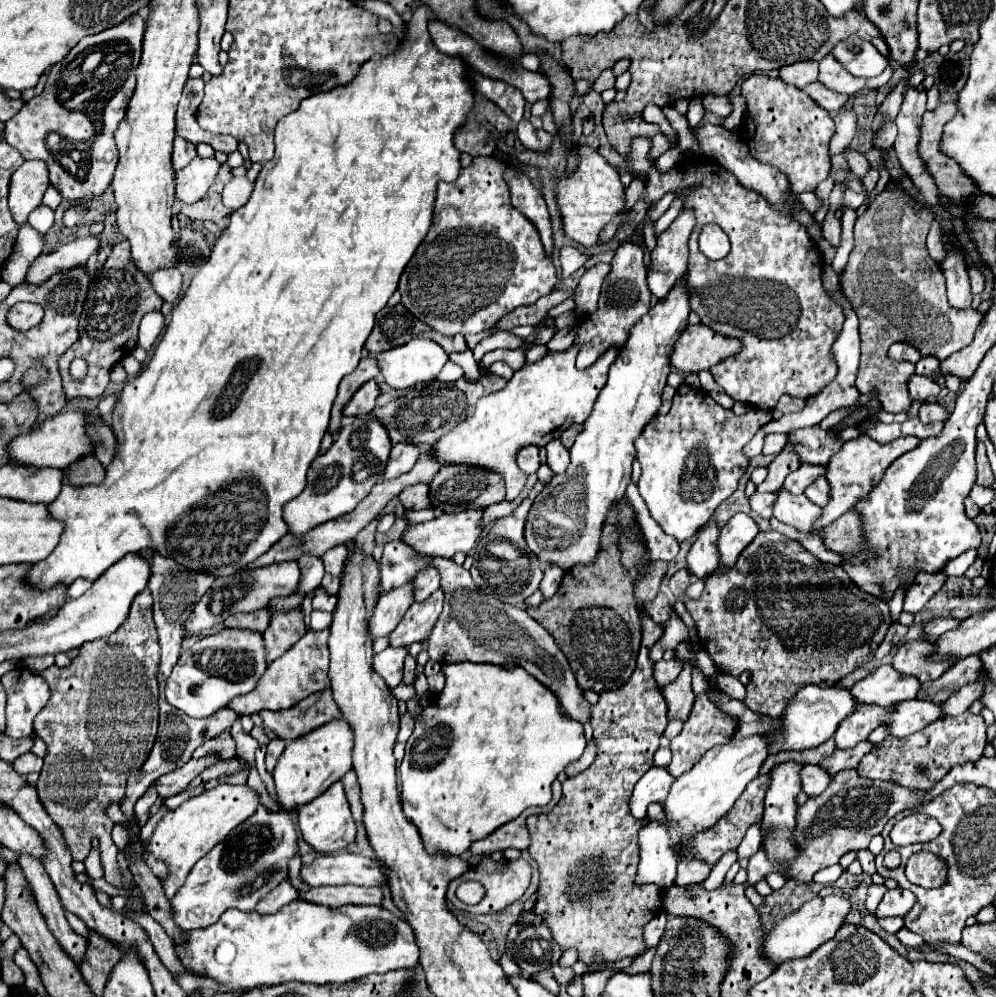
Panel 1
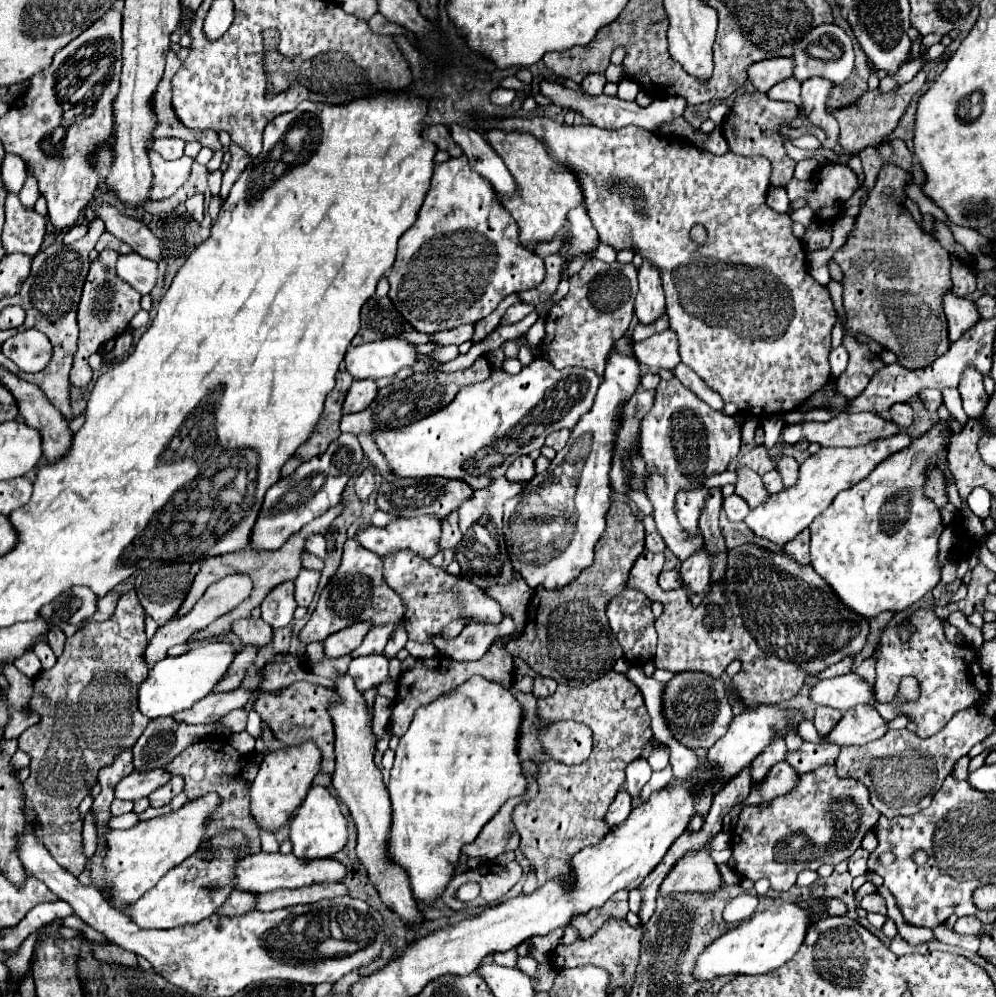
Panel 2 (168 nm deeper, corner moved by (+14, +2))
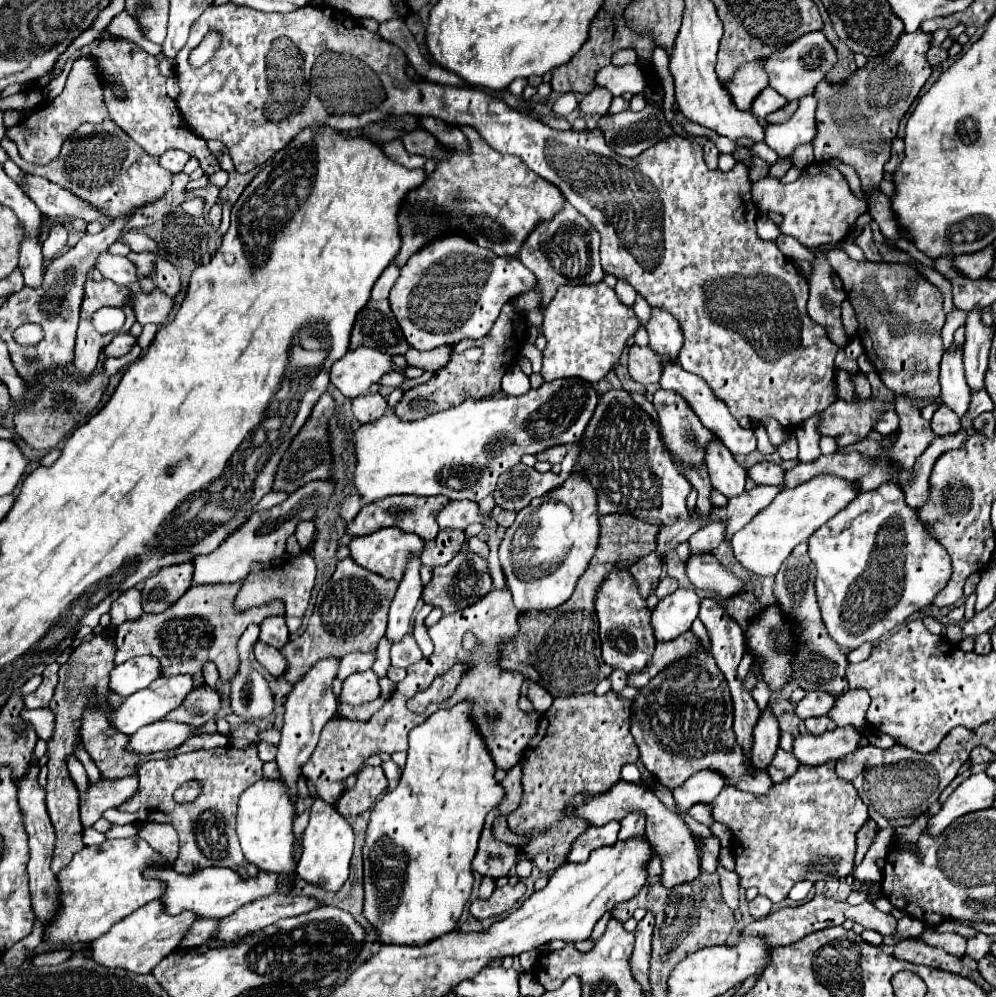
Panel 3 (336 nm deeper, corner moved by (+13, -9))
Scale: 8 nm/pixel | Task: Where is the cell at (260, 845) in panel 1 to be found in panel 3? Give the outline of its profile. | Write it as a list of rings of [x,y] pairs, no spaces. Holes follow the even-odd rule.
[[[159,899],[143,905],[135,913],[127,915],[119,923],[115,923],[103,937],[89,943],[91,959],[97,965],[103,965],[107,969],[127,969],[131,973],[151,973],[151,969],[167,957],[183,939],[187,929],[197,921],[195,913],[181,913],[181,915],[169,915],[163,911],[163,905]]]

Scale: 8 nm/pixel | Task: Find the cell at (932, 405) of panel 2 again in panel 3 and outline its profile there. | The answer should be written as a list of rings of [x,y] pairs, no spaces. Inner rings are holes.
[[[941,405],[931,419],[931,429],[937,437],[953,435],[955,431],[961,429],[961,419],[951,409],[947,409],[947,405]]]

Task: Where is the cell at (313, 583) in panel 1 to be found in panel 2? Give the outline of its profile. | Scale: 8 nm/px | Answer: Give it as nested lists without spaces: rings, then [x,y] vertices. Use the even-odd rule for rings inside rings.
[[[284,582],[282,586],[276,586],[260,604],[262,618],[272,628],[280,628],[280,626],[290,624],[296,606],[298,604],[294,602],[294,582]]]

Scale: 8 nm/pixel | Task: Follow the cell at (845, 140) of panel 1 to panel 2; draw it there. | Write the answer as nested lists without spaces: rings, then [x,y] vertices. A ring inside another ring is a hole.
[[[804,134],[804,136],[800,136],[800,138],[794,138],[792,144],[794,144],[796,148],[804,148],[804,150],[816,150],[816,148],[820,146],[818,138],[812,136],[812,134]]]

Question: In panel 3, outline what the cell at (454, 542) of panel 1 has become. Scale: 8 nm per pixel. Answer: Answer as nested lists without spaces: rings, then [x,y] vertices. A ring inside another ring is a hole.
[[[385,527],[349,541],[349,555],[357,565],[395,581],[401,581],[411,551],[421,553],[423,539],[395,527]]]

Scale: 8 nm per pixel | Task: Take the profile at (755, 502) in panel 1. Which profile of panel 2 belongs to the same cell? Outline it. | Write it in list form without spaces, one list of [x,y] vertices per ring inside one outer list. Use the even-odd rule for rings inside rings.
[[[736,494],[724,498],[724,510],[726,510],[726,514],[728,514],[728,518],[730,518],[732,522],[744,520],[746,514],[750,512],[750,508],[746,506],[746,502],[742,502],[742,498],[738,498]]]

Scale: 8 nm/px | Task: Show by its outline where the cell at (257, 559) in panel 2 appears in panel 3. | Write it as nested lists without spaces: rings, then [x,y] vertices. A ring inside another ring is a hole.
[[[241,581],[235,585],[201,585],[189,587],[175,605],[167,607],[163,613],[143,613],[139,619],[125,621],[119,625],[115,635],[115,665],[125,663],[137,655],[153,655],[161,663],[161,677],[173,675],[195,675],[195,689],[205,685],[203,663],[213,661],[219,671],[219,679],[223,683],[231,681],[239,667],[237,657],[237,641],[247,625],[261,625],[263,619],[285,615],[285,607],[281,601],[271,601],[263,607],[249,609],[247,613],[233,611],[233,599],[241,587]]]

